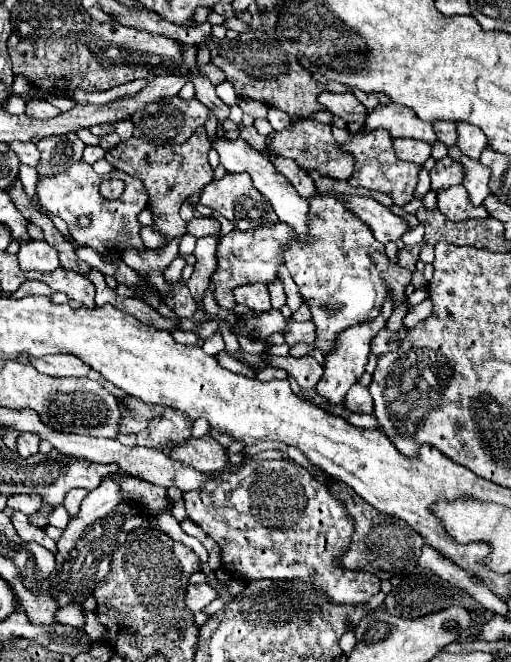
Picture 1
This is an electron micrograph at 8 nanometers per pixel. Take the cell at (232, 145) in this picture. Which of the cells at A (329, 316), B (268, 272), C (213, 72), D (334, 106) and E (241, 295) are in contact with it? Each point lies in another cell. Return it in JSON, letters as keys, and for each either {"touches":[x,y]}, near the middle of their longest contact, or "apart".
{"A":{"touches":[309,226]},"B":{"touches":[289,225]},"C":"apart","D":"apart","E":"apart"}

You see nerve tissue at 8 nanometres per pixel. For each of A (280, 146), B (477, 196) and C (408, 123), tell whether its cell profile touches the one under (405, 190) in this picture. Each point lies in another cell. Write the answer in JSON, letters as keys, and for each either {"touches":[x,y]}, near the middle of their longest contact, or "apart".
{"A":{"touches":[352,156]},"B":"apart","C":{"touches":[378,129]}}

